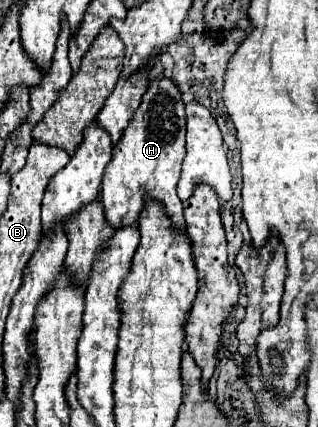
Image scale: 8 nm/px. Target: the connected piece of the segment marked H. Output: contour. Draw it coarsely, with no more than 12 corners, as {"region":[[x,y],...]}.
{"region":[[148,83],[104,169],[114,229],[146,195],[186,227],[176,195],[186,155],[180,91]]}

